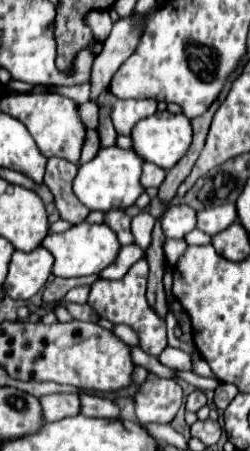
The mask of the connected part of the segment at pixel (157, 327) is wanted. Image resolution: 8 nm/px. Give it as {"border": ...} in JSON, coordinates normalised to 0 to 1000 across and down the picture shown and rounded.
{"border":[[[568,572],[552,576],[496,616],[480,621],[416,621],[392,616],[368,630],[368,647],[352,661],[352,674],[424,710],[448,718],[512,718],[552,736],[560,772],[600,789],[640,789],[640,780],[672,767],[664,758],[664,718],[656,710],[600,683],[584,665],[584,625],[592,625],[592,581]]]}

